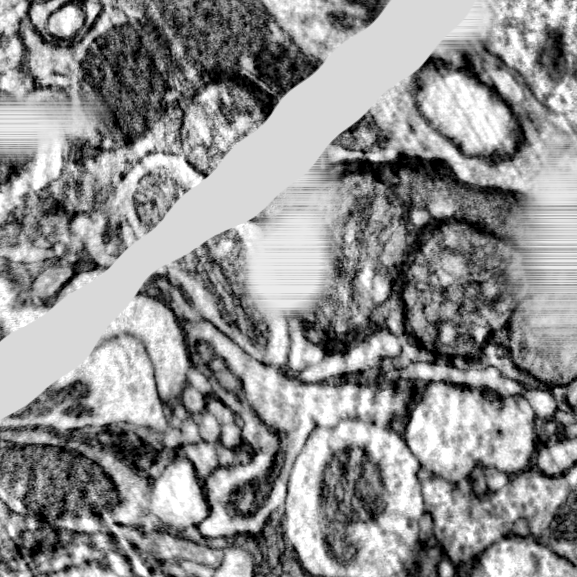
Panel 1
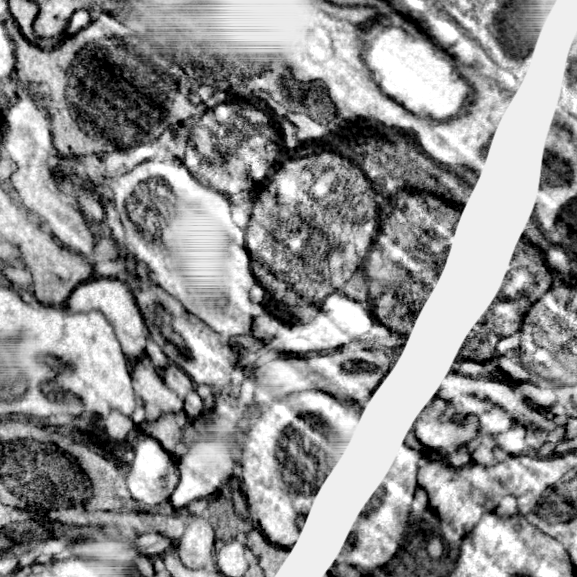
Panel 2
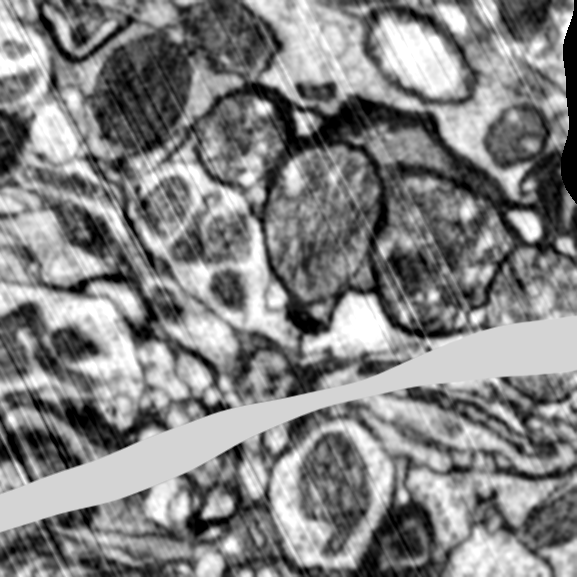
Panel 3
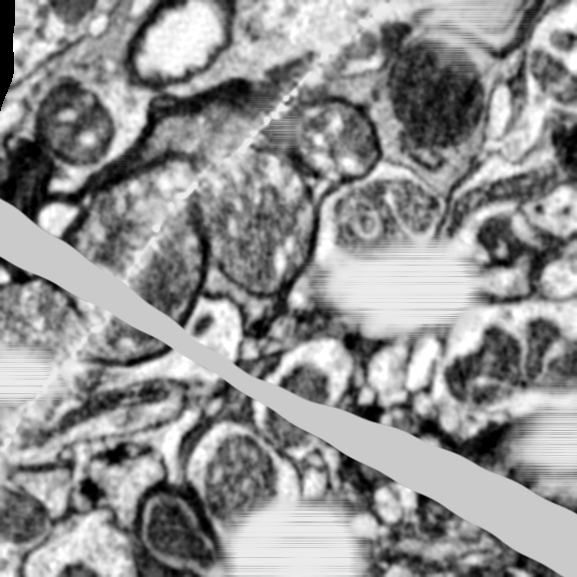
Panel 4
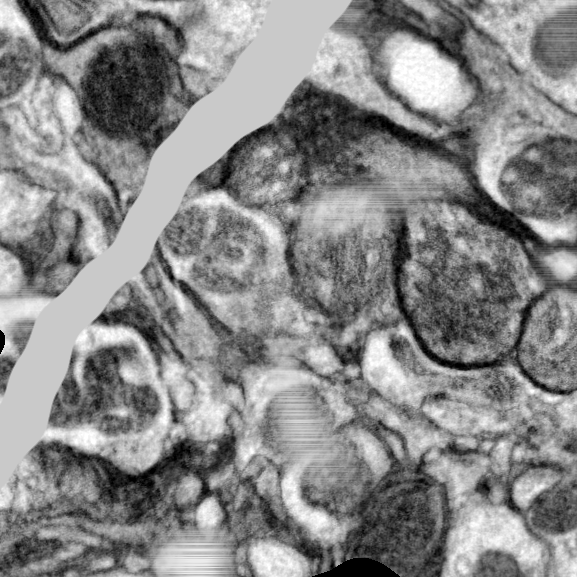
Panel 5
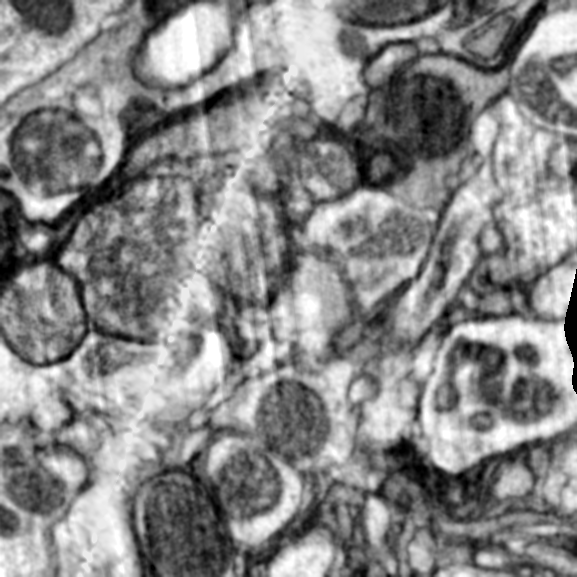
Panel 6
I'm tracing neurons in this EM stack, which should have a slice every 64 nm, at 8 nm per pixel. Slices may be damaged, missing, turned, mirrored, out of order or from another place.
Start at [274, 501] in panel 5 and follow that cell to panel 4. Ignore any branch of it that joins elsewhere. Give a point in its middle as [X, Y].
[313, 482]

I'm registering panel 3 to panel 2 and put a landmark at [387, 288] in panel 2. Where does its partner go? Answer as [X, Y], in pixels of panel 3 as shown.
[399, 278]

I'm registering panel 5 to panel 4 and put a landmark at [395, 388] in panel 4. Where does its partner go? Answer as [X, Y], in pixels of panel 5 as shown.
[206, 418]

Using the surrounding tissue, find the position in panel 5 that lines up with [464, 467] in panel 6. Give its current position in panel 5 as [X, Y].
[126, 469]

